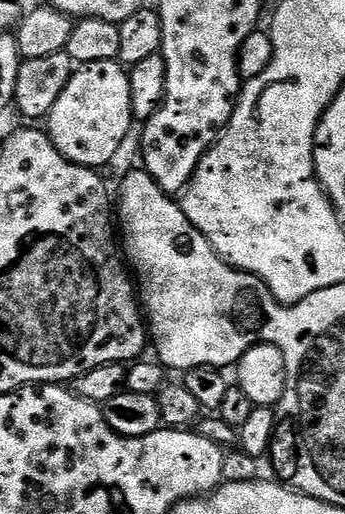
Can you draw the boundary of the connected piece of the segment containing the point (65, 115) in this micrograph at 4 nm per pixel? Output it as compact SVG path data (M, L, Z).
M117 60L87 62L74 67L71 82L67 82L63 94L59 94L59 102L55 102L47 117L47 131L59 154L94 170L104 169L104 164L116 158L125 135L133 127L131 82L126 65Z

